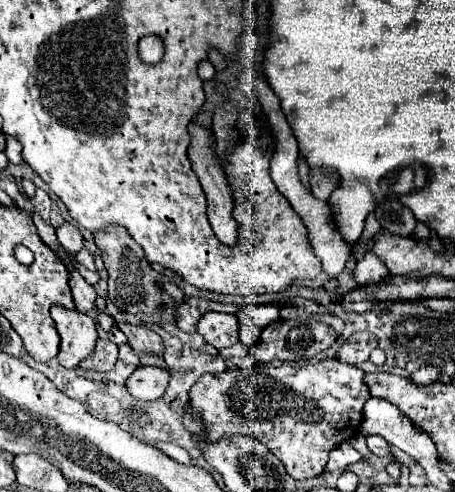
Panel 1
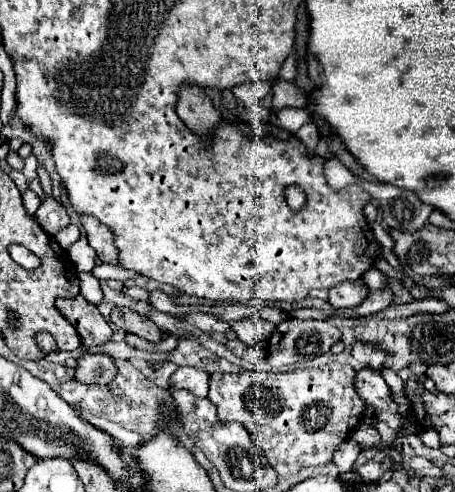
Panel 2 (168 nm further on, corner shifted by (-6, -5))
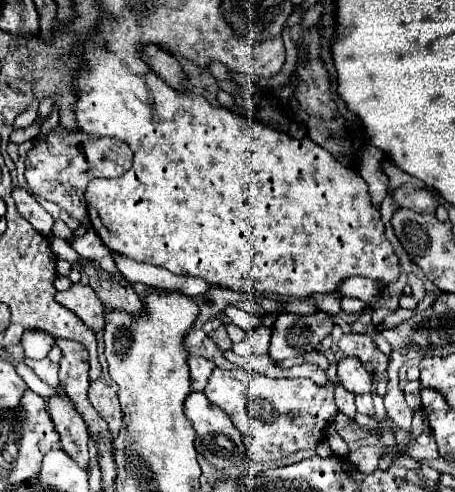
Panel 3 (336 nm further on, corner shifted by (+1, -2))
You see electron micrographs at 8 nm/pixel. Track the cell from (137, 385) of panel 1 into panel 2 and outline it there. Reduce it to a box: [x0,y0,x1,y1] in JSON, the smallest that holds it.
[171,366,209,396]

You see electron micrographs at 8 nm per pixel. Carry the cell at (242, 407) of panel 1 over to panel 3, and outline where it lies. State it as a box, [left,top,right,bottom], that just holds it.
[204,369,336,463]

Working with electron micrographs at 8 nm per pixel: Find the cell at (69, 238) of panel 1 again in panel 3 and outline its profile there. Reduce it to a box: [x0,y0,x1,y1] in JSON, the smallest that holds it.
[50,219,72,241]

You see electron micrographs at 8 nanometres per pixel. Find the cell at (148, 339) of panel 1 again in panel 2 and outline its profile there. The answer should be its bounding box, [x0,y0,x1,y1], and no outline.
[111,308,161,342]

